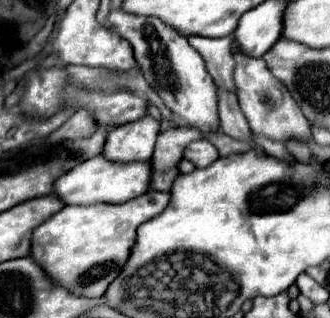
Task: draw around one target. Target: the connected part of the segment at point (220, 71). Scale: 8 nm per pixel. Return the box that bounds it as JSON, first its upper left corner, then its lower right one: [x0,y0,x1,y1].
[189,36,235,90]

